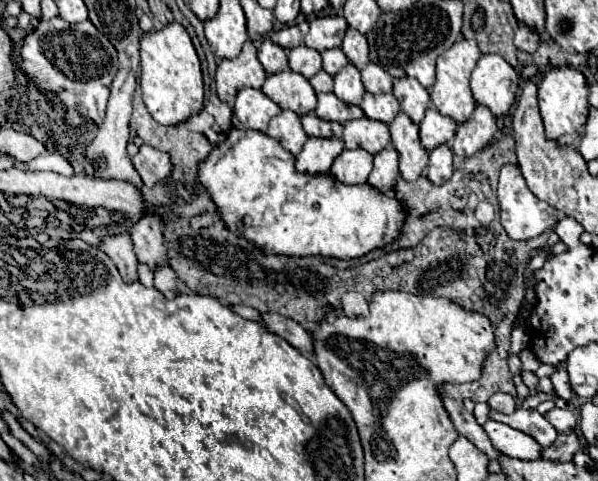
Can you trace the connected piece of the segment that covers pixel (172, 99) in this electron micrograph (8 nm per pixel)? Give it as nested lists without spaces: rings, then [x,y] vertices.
[[[169,23],[165,29],[151,31],[149,35],[145,35],[141,39],[141,89],[143,89],[143,101],[145,101],[151,117],[161,125],[181,125],[203,109],[205,85],[203,85],[201,61],[197,57],[193,41],[183,25]]]

